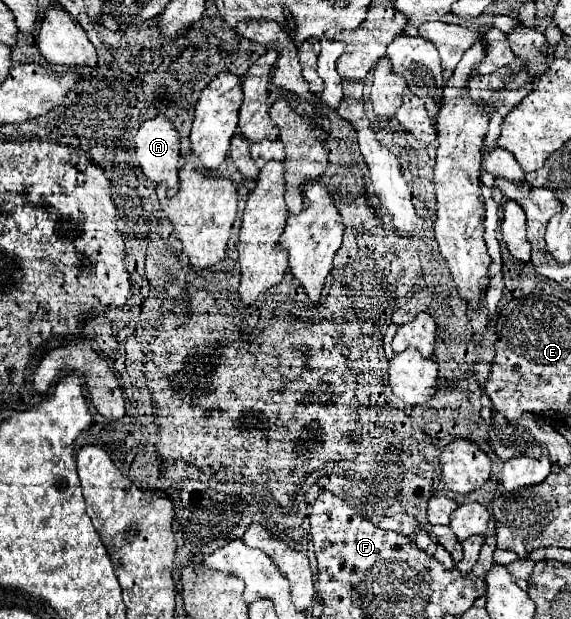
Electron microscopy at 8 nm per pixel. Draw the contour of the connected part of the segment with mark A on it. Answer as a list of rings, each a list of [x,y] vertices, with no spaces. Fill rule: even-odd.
[[[155,116],[139,126],[135,136],[135,154],[143,174],[155,184],[167,182],[167,194],[177,194],[179,188],[179,134],[173,122],[165,116]]]

